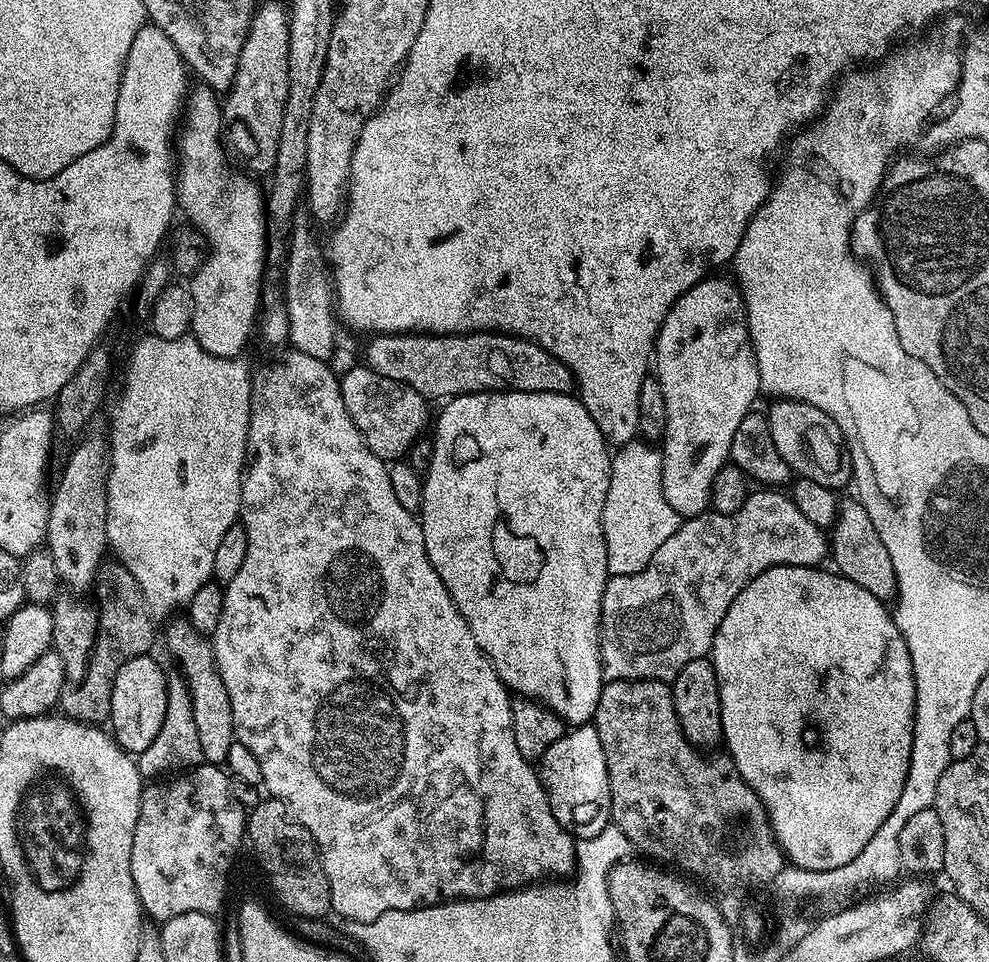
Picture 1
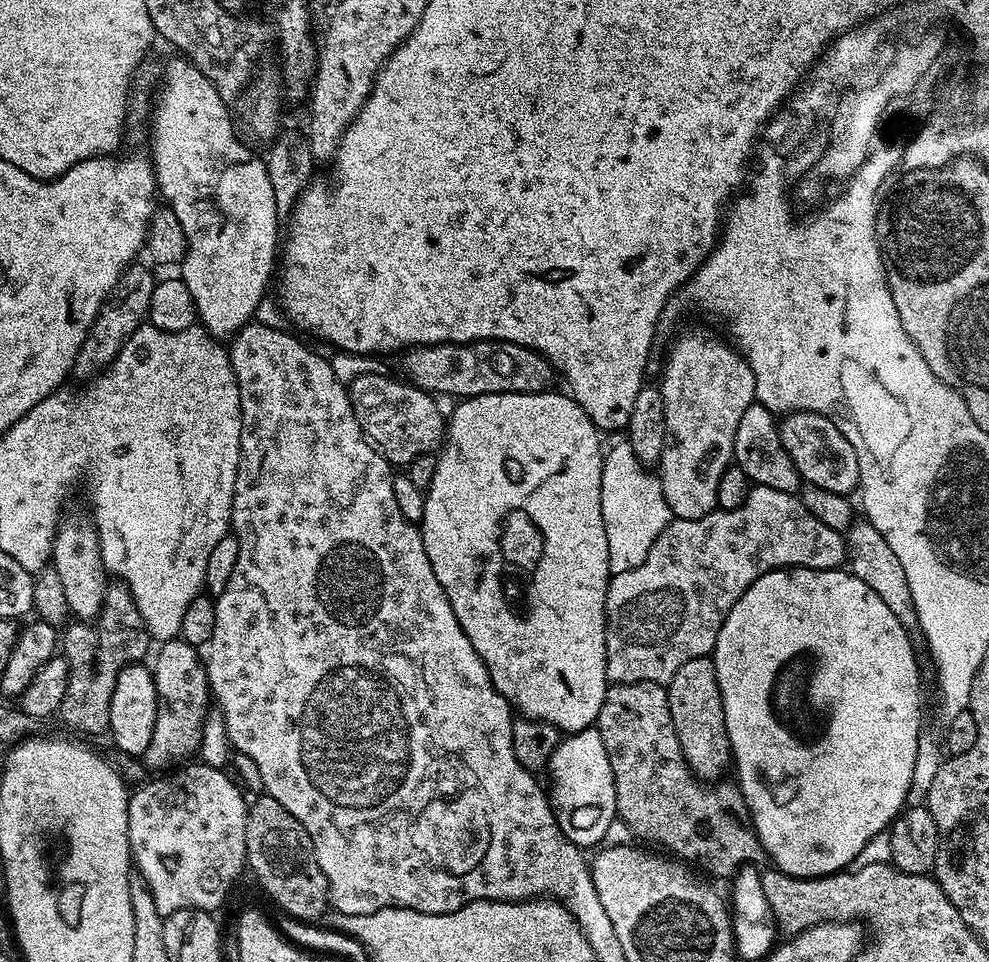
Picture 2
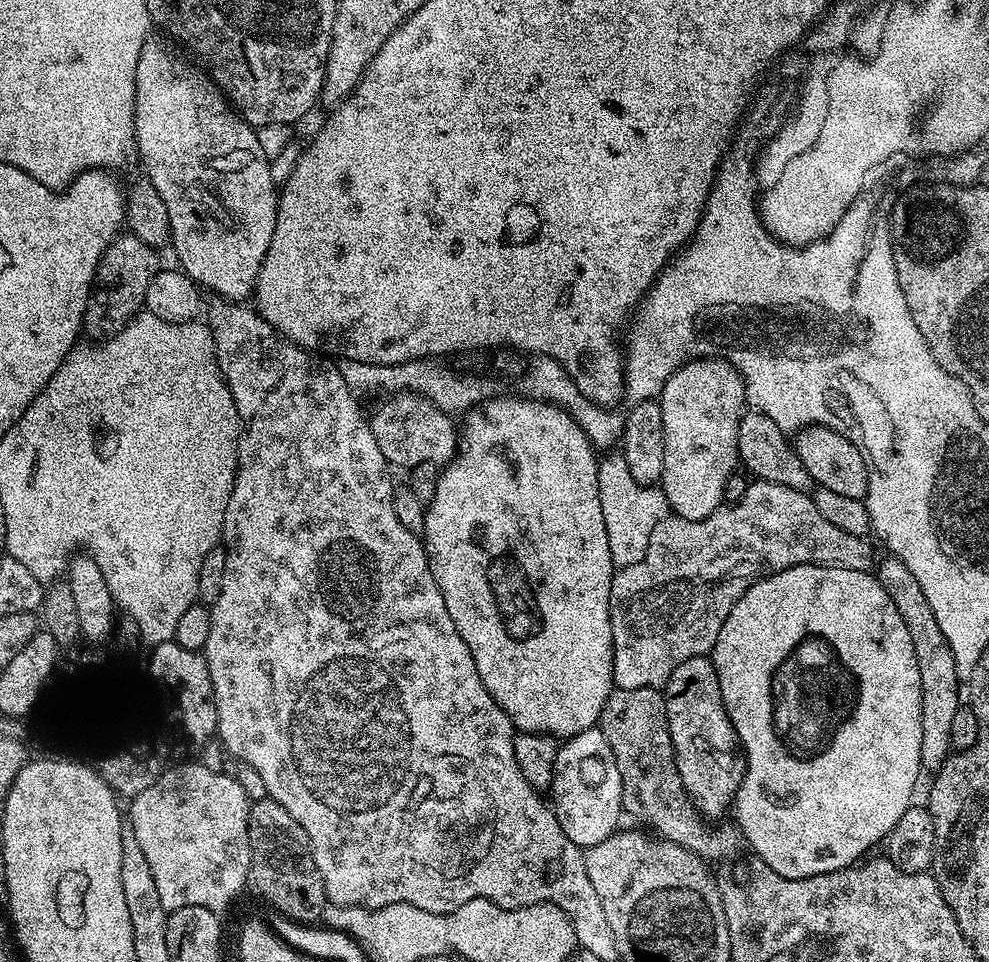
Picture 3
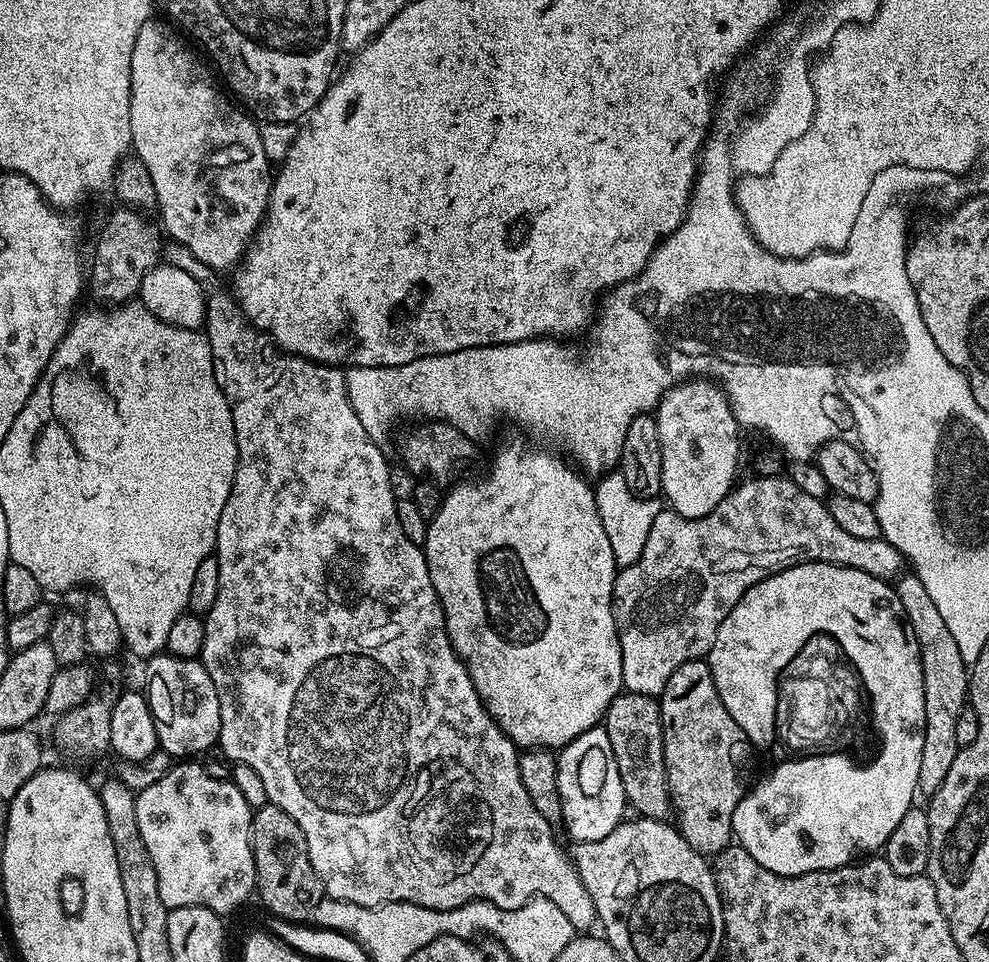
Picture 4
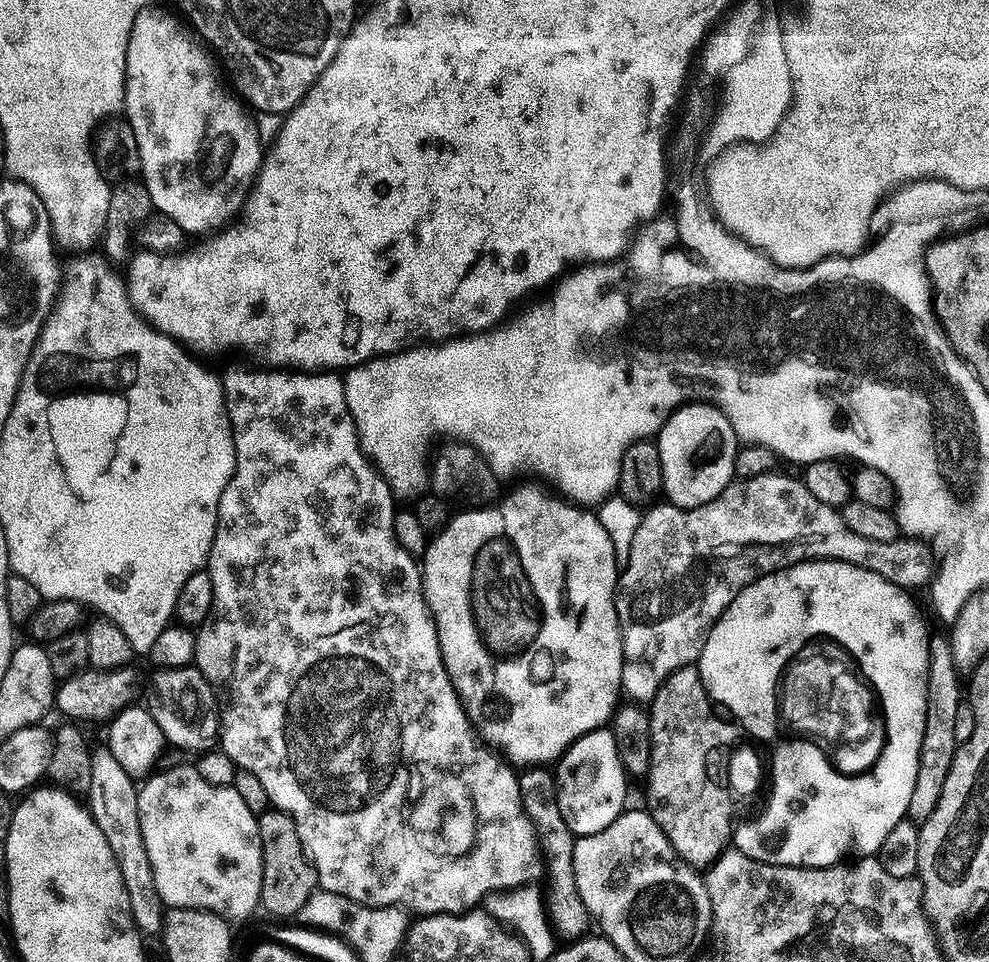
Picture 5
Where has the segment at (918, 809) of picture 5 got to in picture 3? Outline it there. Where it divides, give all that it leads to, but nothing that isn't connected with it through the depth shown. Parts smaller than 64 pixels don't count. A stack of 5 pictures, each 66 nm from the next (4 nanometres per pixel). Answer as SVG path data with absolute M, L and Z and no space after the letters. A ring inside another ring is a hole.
M891 554L875 569L874 575L879 580L882 590L890 594L890 602L898 606L898 614L902 614L902 622L906 622L906 630L910 630L910 642L914 642L914 658L918 658L918 678L922 682L922 750L920 766L925 773L935 774L947 762L953 751L950 742L950 729L954 714L962 705L962 682L956 675L956 663L942 630L938 630L938 622L926 596L922 594L922 586L918 586L918 578L906 570L906 562Z

